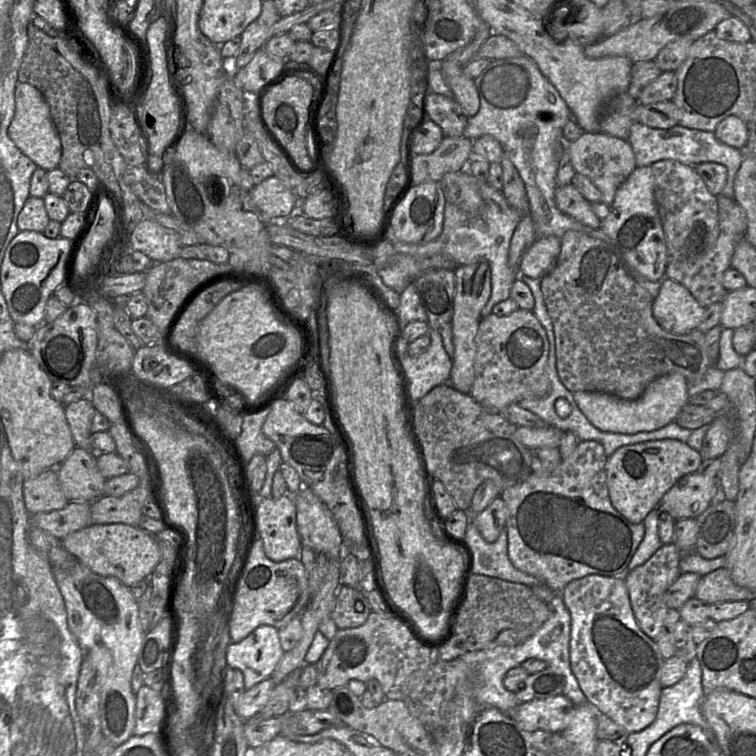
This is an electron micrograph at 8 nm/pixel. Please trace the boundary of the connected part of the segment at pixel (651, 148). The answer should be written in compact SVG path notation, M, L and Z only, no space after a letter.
M634 122L630 128L628 142L633 149L637 167L650 166L662 160L676 160L692 166L705 162L723 165L727 169L727 179L721 194L734 199L735 178L745 157L745 150L725 145L714 132L685 128L679 125L670 129L657 129Z

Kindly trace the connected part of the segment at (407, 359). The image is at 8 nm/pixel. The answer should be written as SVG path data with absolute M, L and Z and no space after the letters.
M430 329L429 337L429 346L417 357L412 357L408 354L408 343L401 335L396 338L395 351L401 372L403 387L405 392L409 391L410 396L415 401L423 398L434 387L450 381L452 360L443 347L443 342L439 330Z

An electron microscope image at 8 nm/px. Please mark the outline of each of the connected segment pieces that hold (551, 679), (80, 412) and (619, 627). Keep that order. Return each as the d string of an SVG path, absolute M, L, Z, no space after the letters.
M547 667L543 671L529 675L515 695L520 703L524 703L562 695L563 690L564 677L557 669Z
M83 397L77 402L65 407L65 417L68 422L75 446L94 452L90 441L91 424L96 412L89 398Z
M590 574L572 580L560 594L571 615L571 668L587 702L599 713L622 726L628 733L648 727L657 716L663 689L660 675L665 659L656 642L639 627L632 611L625 579Z

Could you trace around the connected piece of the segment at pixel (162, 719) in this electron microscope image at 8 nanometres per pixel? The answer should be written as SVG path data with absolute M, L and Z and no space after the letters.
M143 685L135 697L136 712L133 735L155 734L158 737L164 729L170 712L161 693Z

